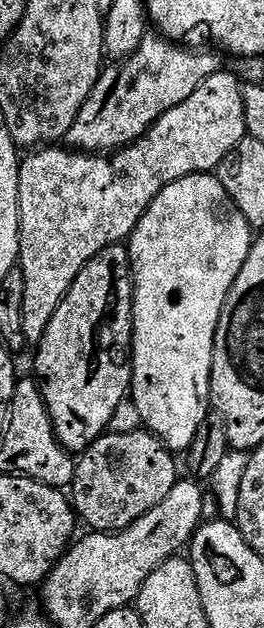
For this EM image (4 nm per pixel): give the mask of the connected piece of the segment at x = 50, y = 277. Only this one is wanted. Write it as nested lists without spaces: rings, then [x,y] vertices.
[[[228,70],[210,74],[181,106],[168,110],[144,136],[112,156],[78,152],[73,148],[38,149],[33,152],[38,154],[21,162],[19,268],[25,274],[26,343],[41,343],[51,316],[55,316],[79,272],[108,246],[124,243],[167,184],[192,174],[216,171],[227,155],[236,151],[248,135],[242,85]]]

